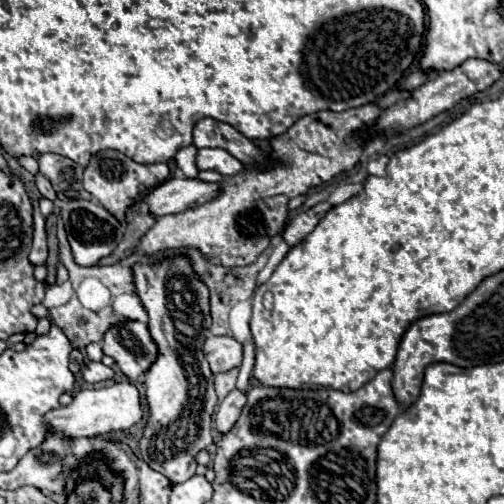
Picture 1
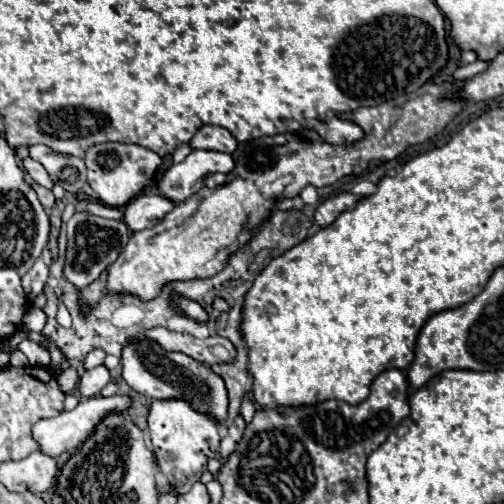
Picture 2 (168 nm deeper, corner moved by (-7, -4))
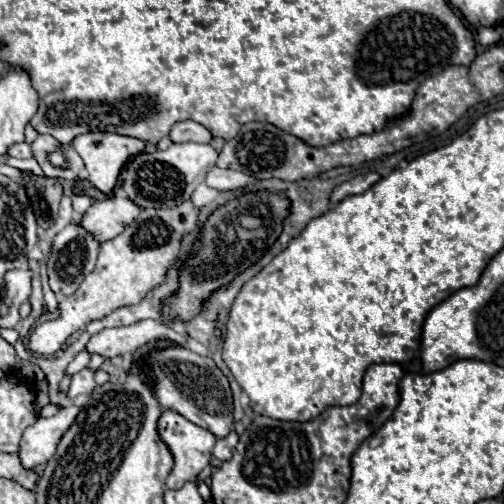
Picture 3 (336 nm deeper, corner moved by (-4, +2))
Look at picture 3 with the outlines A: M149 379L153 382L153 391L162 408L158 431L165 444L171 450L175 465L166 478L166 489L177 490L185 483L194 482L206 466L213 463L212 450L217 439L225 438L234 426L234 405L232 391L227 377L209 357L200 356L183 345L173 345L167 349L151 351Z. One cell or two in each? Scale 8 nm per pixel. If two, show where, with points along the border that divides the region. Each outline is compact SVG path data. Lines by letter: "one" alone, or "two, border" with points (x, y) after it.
A: two, border (162, 411), (164, 409), (172, 409), (207, 429), (218, 438)

